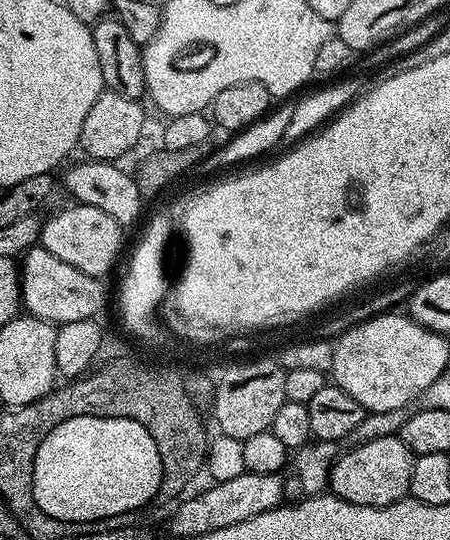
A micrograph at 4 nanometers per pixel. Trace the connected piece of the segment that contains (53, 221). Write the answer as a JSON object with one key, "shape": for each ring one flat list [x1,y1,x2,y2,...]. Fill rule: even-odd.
{"shape":[[69,204,66,210,58,212,54,218,46,217,41,227,39,245,51,256,59,256,59,260,85,272,87,276,104,279,104,274,117,262,121,254,121,234,123,228,107,212,94,206]]}

